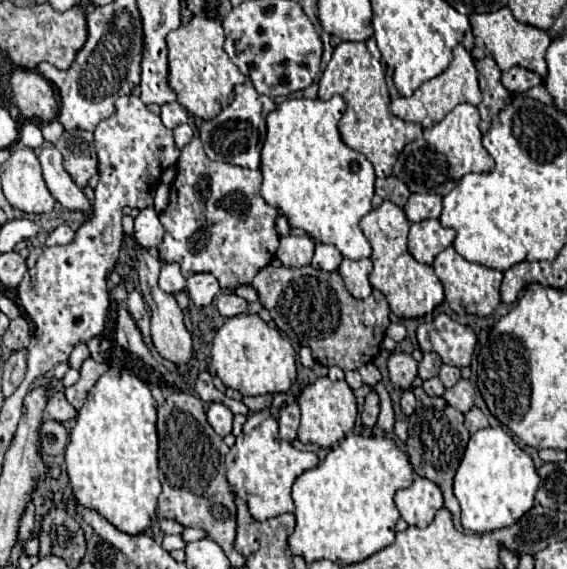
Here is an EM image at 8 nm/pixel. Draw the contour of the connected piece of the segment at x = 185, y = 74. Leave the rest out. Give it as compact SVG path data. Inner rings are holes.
M195 16L189 24L179 26L167 36L169 48L169 88L177 94L177 102L189 110L189 114L211 120L217 116L217 104L225 106L233 98L235 84L245 84L249 78L229 60L223 50L223 28L217 20Z

